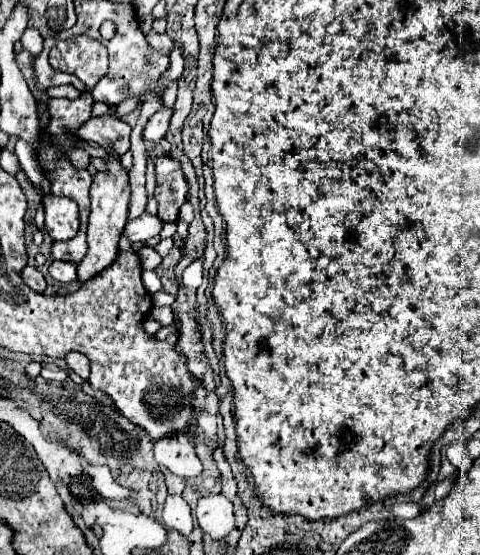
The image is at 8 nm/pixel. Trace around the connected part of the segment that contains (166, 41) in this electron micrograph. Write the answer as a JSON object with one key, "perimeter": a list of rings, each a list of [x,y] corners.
{"perimeter":[[[151,31],[147,35],[147,41],[155,51],[165,51],[165,55],[171,55],[171,51],[173,51],[173,41],[167,35],[157,35],[155,31]]]}

